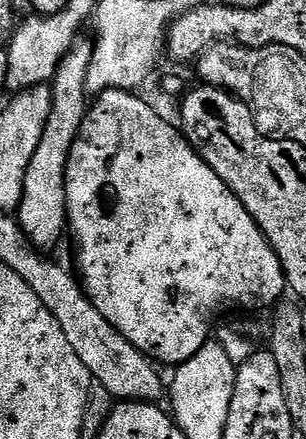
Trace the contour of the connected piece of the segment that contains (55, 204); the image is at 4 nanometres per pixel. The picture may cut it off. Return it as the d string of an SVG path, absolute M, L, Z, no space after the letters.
M77 42L66 56L60 68L56 71L55 80L51 81L52 89L52 114L47 122L47 128L43 131L42 142L38 144L38 150L34 152L34 158L30 158L30 166L26 168L26 182L22 190L22 202L18 209L18 223L24 231L29 243L37 250L52 248L69 227L68 203L66 202L66 166L70 158L70 150L80 133L82 122L90 111L90 96L86 86L86 74L90 70L90 58L92 57L92 44Z

